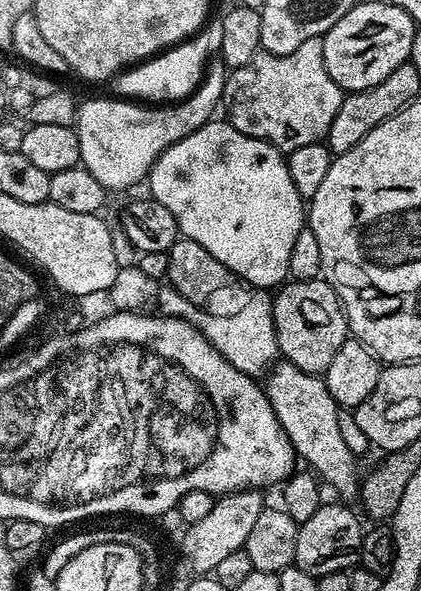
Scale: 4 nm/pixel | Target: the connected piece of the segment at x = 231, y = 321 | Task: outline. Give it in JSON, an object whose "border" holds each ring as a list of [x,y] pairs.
{"border":[[[170,284],[157,287],[156,309],[166,318],[184,318],[201,331],[211,345],[235,368],[250,376],[261,376],[278,361],[277,337],[273,323],[273,299],[269,292],[253,292],[244,309],[235,316],[213,316],[193,304]]]}

